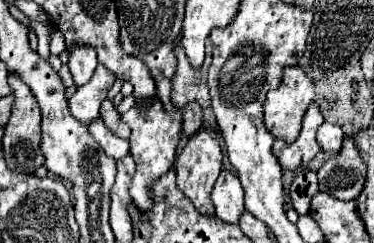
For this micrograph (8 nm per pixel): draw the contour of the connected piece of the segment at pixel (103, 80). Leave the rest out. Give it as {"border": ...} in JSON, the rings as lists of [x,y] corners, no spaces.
{"border":[[[98,65],[92,79],[86,85],[78,87],[70,97],[70,113],[84,125],[100,119],[100,103],[106,99],[106,93],[112,87],[114,79],[114,75],[108,75],[108,71]]]}

